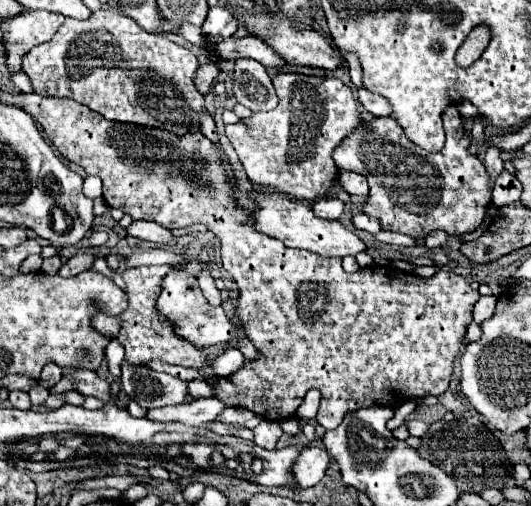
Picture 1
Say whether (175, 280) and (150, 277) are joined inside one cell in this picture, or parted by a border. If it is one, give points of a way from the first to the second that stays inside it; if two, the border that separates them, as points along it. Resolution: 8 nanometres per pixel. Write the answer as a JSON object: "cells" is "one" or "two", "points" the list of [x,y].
{"cells":"two","points":[[186,269],[171,270],[164,277],[158,300],[155,300],[155,310],[158,312],[158,315],[167,319],[171,330],[177,335]]}

